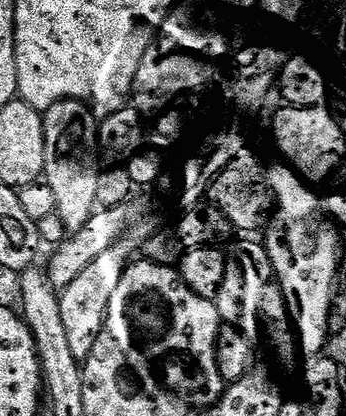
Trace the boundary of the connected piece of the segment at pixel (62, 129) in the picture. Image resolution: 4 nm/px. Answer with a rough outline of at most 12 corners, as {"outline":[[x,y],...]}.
{"outline":[[78,99],[43,114],[44,182],[67,232],[95,210],[96,116]]}

